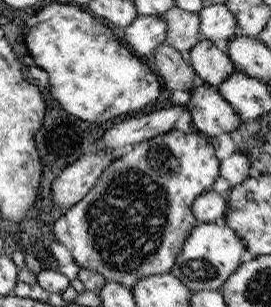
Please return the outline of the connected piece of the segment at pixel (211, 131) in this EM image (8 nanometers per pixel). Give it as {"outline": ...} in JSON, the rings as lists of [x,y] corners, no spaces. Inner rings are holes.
{"outline":[[[197,82],[190,91],[186,109],[190,114],[192,128],[214,141],[222,133],[229,134],[238,127],[239,117],[216,91]]]}

